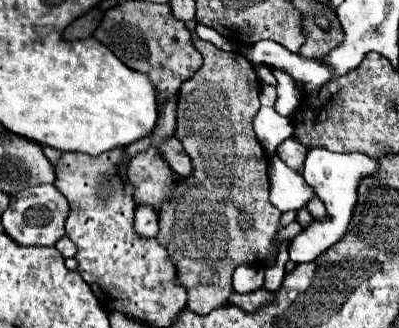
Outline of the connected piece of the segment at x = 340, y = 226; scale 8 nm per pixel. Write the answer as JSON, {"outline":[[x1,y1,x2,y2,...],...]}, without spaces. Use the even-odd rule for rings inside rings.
{"outline":[[312,148,306,156,302,175,312,188,316,196,324,202,328,210,328,218,322,222,312,222,310,228,298,234,298,240,290,244,290,260,296,264,312,262,320,256,320,252,328,250,332,244,344,238,350,228,350,220,358,202,358,184,368,176,378,176,379,164,376,159,360,153,334,154,326,148]]}

